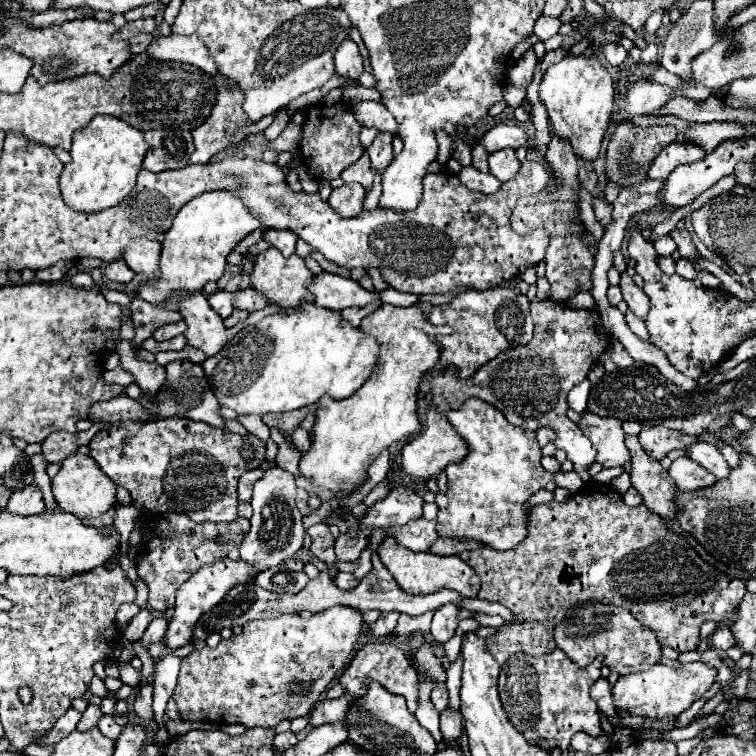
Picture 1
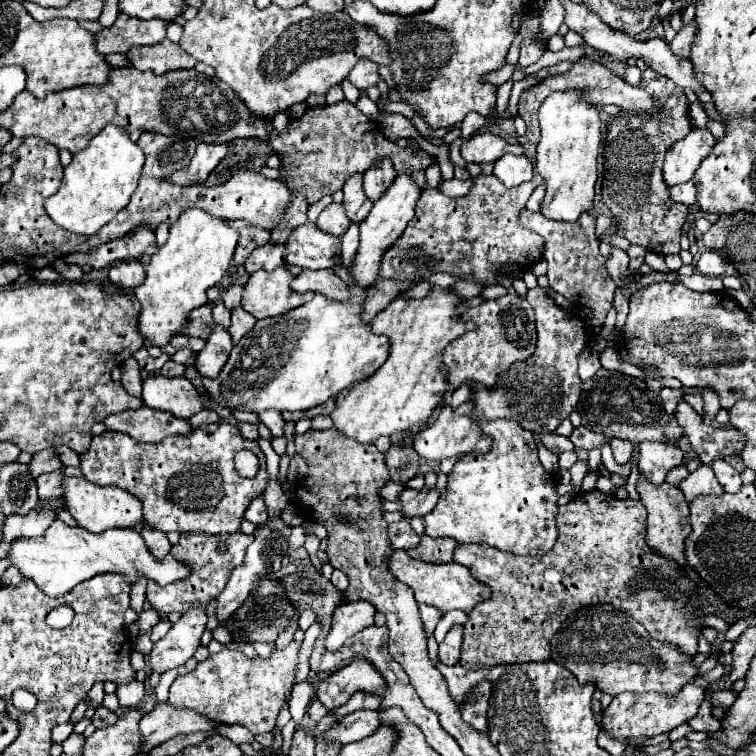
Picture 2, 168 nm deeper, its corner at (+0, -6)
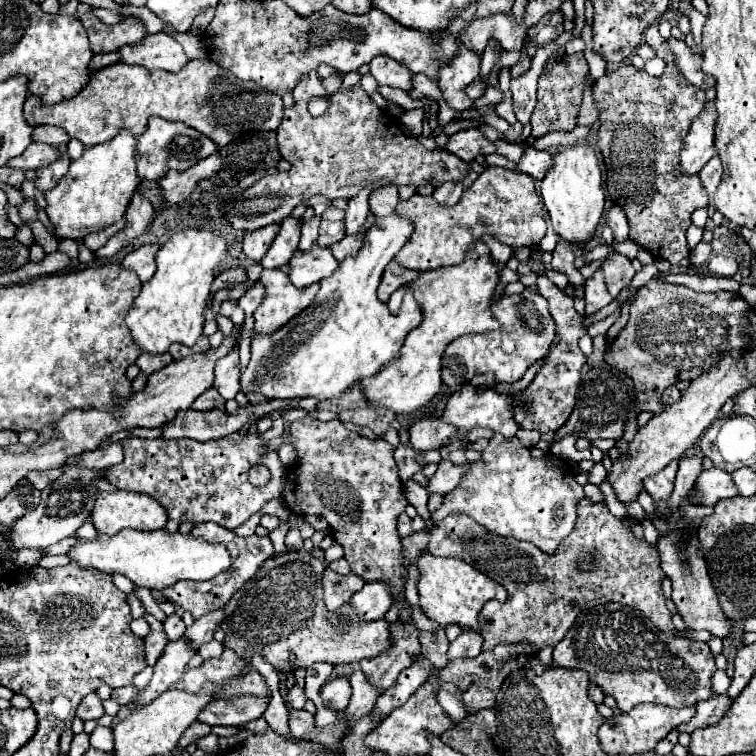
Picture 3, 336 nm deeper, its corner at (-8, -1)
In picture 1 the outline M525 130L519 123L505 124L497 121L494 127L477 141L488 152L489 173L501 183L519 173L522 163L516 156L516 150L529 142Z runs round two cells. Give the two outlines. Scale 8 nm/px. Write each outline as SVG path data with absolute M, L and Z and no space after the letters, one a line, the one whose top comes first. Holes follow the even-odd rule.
M497 121L494 127L484 133L477 143L482 145L488 154L505 148L517 150L529 142L525 130L519 123L505 124Z
M510 148L489 153L487 162L490 167L489 173L501 183L514 178L522 165L516 156L516 150Z

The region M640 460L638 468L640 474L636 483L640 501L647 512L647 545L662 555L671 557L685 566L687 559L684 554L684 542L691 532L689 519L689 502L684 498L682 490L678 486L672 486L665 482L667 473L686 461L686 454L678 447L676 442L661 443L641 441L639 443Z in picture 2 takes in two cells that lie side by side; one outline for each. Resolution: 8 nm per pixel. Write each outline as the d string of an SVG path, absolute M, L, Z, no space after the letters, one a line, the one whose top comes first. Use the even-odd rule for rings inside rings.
M641 441L638 468L655 485L665 483L667 473L686 461L686 454L676 442Z
M642 472L639 476L635 487L640 494L639 500L644 504L647 512L647 545L662 555L675 559L680 566L684 567L687 563L684 542L691 532L689 502L684 498L682 490L678 486L672 486L668 482L655 485L648 481Z

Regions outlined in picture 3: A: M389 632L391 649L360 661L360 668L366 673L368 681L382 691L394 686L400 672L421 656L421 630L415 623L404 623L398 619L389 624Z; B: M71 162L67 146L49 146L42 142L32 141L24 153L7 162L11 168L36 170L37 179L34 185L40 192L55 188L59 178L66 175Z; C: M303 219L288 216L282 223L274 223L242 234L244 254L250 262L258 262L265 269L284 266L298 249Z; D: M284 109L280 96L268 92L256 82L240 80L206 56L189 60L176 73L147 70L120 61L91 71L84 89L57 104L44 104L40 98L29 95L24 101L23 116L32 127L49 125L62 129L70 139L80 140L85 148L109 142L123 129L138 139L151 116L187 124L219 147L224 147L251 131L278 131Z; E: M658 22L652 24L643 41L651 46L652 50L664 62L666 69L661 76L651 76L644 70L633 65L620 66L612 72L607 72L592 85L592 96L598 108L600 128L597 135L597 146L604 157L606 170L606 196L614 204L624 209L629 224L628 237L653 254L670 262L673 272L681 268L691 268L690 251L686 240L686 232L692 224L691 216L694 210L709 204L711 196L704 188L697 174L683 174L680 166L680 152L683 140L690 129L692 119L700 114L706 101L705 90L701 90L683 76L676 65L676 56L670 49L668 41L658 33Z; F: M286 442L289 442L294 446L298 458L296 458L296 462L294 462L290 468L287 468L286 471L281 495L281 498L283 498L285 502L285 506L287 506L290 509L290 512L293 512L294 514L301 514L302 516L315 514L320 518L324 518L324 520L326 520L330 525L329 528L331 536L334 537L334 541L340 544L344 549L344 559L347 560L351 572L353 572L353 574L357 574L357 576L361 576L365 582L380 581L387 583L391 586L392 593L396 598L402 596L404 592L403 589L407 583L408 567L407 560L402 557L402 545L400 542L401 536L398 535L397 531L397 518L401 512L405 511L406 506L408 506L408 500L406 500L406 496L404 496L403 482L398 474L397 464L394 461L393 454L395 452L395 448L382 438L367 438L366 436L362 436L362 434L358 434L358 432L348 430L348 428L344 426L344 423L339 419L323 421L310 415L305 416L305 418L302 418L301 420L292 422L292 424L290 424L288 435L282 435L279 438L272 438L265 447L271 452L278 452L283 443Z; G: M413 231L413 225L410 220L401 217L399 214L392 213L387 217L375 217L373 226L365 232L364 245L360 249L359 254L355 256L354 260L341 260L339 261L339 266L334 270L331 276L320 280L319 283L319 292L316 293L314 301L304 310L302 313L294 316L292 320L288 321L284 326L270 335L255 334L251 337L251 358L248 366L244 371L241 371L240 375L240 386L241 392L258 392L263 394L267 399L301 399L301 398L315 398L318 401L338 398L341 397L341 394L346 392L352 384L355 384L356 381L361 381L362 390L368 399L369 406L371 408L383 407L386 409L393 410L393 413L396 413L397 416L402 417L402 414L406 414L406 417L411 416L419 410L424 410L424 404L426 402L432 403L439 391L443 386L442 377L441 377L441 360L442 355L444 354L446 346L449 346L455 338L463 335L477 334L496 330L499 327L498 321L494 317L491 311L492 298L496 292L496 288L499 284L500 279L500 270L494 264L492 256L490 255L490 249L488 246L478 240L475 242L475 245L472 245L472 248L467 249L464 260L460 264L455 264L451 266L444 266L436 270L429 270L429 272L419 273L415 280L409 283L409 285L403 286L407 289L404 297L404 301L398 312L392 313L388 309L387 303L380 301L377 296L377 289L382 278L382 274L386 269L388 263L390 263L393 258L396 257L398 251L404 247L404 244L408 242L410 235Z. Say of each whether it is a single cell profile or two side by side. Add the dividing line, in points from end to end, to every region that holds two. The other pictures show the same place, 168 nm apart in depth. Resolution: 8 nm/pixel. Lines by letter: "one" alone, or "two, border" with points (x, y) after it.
A: one
B: two, border (54, 147), (59, 154), (57, 159), (36, 170)
C: two, border (281, 223), (279, 231), (259, 262)
D: one
E: one
F: one
G: two, border (407, 289), (420, 306), (421, 322), (405, 336), (394, 357), (361, 381)

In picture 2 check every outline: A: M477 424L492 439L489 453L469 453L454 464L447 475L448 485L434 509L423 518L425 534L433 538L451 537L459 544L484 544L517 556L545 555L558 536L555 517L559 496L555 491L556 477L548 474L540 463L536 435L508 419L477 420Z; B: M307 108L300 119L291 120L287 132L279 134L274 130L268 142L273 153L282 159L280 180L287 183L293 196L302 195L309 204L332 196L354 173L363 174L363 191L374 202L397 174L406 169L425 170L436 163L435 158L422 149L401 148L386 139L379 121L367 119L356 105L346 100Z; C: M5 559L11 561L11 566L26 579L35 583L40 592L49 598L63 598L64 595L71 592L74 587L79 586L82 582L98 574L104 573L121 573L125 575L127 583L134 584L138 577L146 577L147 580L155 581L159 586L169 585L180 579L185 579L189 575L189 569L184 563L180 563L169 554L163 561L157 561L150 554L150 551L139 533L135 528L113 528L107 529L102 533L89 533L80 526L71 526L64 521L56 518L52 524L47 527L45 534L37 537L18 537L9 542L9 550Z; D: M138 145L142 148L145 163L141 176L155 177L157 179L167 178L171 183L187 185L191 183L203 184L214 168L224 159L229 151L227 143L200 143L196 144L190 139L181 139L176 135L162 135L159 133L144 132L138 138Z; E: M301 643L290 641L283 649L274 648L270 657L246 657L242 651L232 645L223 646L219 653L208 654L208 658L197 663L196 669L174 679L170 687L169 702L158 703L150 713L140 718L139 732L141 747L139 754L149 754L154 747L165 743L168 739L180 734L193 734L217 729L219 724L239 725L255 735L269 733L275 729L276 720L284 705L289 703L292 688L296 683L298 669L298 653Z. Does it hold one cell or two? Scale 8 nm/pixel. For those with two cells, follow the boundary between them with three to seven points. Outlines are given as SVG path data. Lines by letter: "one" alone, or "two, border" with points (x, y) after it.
A: one
B: two, border (362, 173), (383, 156), (387, 156), (391, 160), (393, 168), (397, 173)
C: one
D: two, border (197, 144), (190, 161), (166, 177)
E: two, border (169, 701), (176, 708), (192, 709), (202, 717), (219, 723)

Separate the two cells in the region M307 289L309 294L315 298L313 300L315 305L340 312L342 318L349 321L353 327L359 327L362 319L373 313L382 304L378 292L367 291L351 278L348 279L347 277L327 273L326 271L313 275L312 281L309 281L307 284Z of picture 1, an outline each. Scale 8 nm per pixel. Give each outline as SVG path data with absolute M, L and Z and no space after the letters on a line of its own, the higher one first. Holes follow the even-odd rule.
M326 271L313 275L307 289L315 298L313 300L315 305L338 312L347 307L365 307L368 303L379 299L378 292L367 291L351 278Z
M375 299L371 303L368 303L368 305L365 305L365 307L347 307L346 309L342 309L340 313L342 318L349 321L353 327L359 327L362 319L370 315L370 313L373 313L377 307L380 307L380 304L382 304L380 299Z

